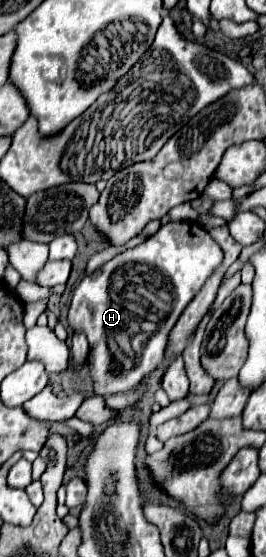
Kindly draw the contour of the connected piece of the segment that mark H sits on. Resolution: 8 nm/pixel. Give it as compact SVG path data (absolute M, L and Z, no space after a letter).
M168 222L160 226L154 236L146 238L134 248L120 252L76 286L68 310L68 326L74 332L84 332L90 342L87 364L94 380L94 392L98 396L132 392L148 374L158 368L158 364L164 360L168 332L174 328L182 310L190 304L190 300L220 264L222 248L218 248L218 242L198 222Z

